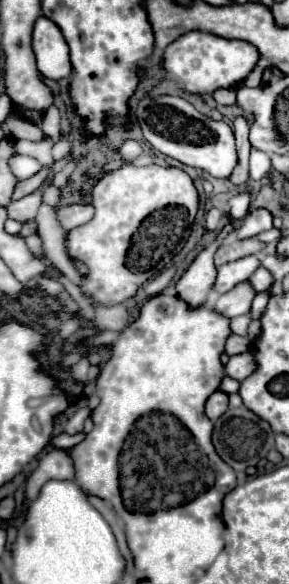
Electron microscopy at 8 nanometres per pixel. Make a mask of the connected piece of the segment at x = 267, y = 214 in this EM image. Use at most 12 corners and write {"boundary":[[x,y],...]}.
{"boundary":[[253,209],[243,219],[237,235],[253,237],[273,227],[267,209]]}

